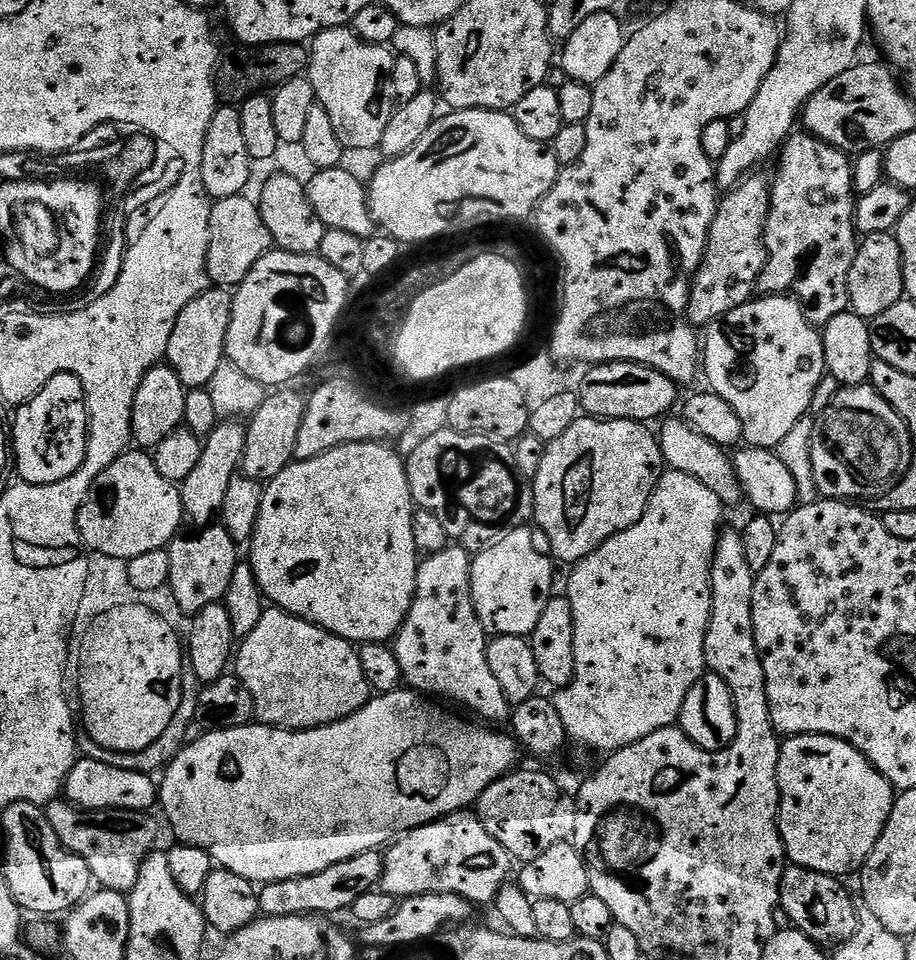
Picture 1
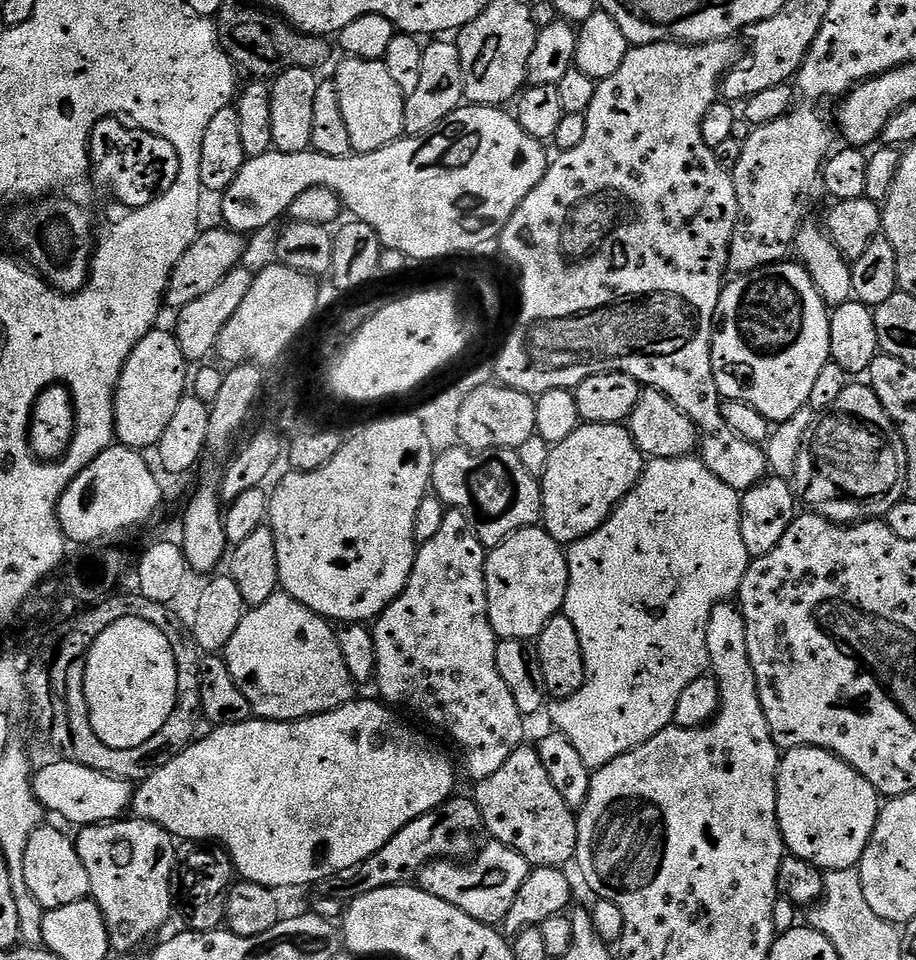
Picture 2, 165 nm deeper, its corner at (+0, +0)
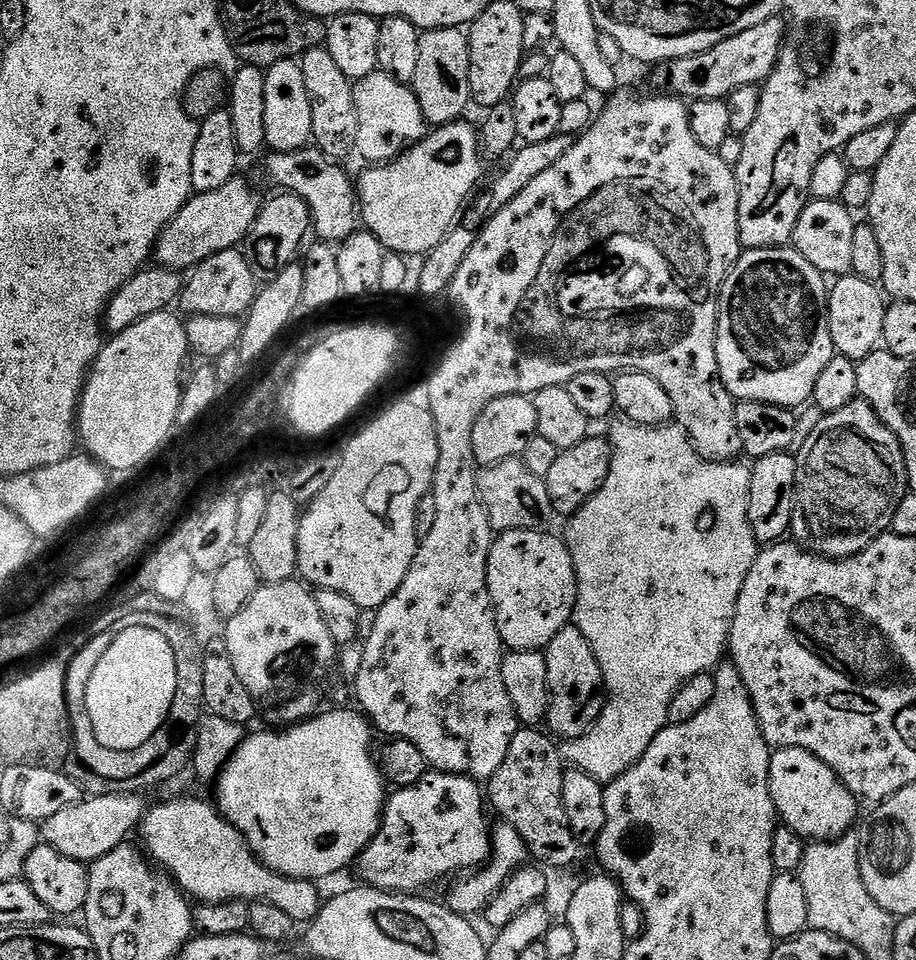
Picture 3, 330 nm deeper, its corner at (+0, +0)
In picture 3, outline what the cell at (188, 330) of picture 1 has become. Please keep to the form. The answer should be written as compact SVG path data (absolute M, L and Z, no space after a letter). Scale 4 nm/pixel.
M231 248L222 250L201 264L191 269L189 278L183 285L178 301L179 307L185 308L188 316L231 316L240 318L247 313L256 301L258 291L257 273L248 263L247 255L243 251Z

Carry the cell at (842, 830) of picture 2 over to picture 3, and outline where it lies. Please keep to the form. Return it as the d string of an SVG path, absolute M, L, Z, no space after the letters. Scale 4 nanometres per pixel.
M777 748L772 752L768 789L783 827L794 830L806 842L838 840L849 835L857 823L856 795L826 762L801 748Z

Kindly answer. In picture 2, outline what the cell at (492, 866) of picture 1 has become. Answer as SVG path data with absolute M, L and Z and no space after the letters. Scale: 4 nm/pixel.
M488 842L467 862L433 860L420 871L418 886L426 894L434 894L434 898L442 898L442 902L450 902L450 906L470 914L470 918L474 918L479 924L496 926L506 918L518 890L522 890L522 882L526 882L529 871L529 862L526 858L522 858L522 854L507 848L505 844Z

